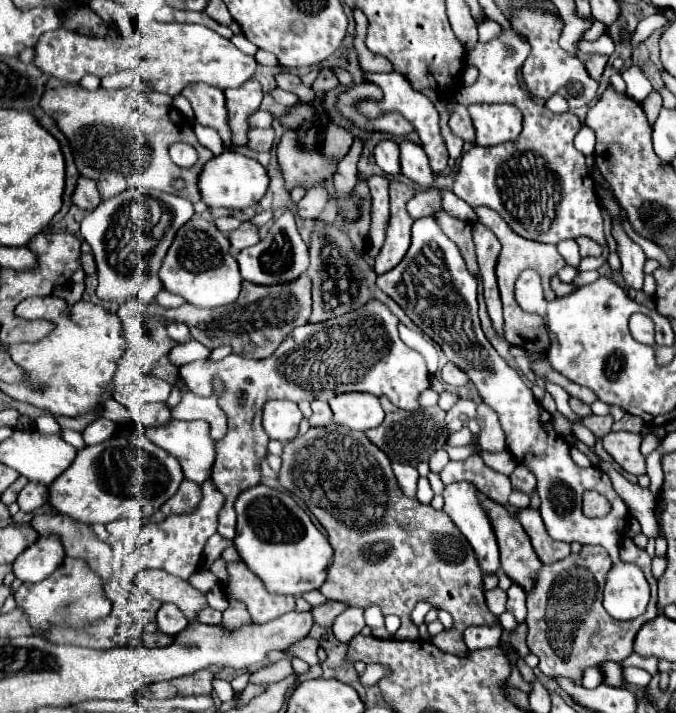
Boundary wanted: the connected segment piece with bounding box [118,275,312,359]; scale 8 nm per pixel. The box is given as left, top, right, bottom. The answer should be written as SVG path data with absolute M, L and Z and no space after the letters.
M300 275L294 283L282 283L274 287L262 287L254 283L242 281L242 293L240 297L226 305L216 309L200 309L194 305L180 305L176 309L164 309L160 305L152 303L138 303L138 299L130 299L120 305L118 317L122 323L128 317L148 319L148 317L162 317L168 323L178 321L188 325L190 337L200 341L208 349L216 349L222 345L230 345L236 355L248 357L248 359L266 359L270 357L278 345L290 335L290 331L298 325L306 325L310 321L312 311L312 295L310 295L312 283L308 275Z

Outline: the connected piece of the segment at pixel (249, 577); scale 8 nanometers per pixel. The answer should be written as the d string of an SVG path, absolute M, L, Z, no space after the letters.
M228 563L228 573L226 595L246 603L254 623L266 623L294 611L294 597L270 593L258 575L254 575L244 563Z

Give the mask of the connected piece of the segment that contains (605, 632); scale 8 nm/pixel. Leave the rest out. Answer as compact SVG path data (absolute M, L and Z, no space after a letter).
M630 537L620 543L620 559L640 567L650 583L650 601L646 612L632 621L616 621L602 607L602 589L610 571L610 557L602 547L582 547L578 555L568 555L552 565L542 565L532 591L528 593L528 649L540 657L540 671L550 677L566 677L580 683L586 667L602 661L622 663L632 653L634 635L638 629L658 615L656 611L657 580L650 573L650 555L638 549Z

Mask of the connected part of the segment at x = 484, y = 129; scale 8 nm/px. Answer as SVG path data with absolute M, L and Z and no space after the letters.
M472 103L468 109L476 129L474 145L506 143L522 131L522 113L514 105Z

